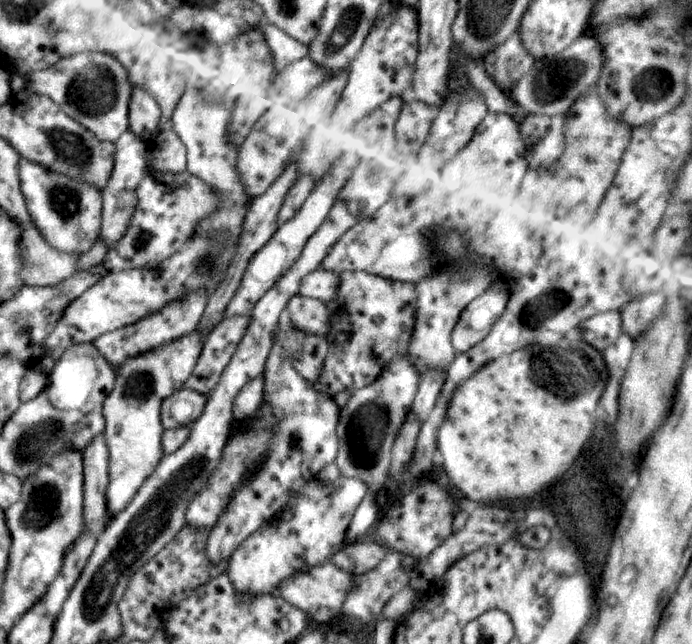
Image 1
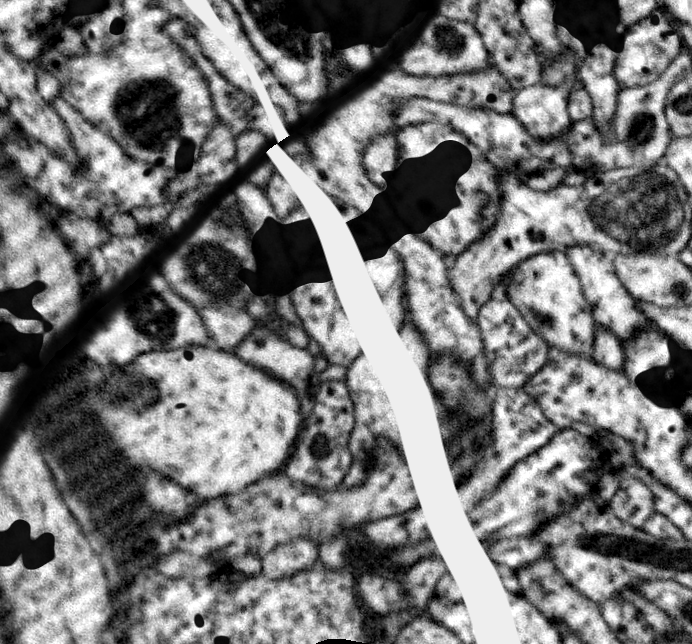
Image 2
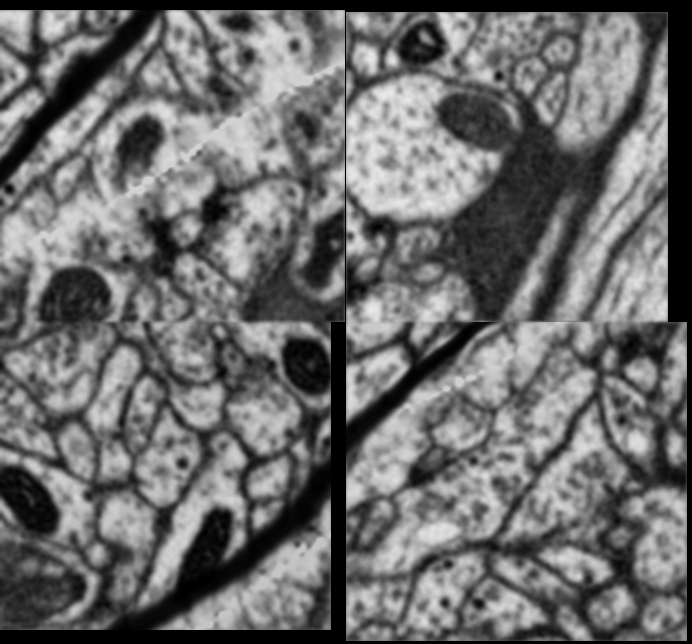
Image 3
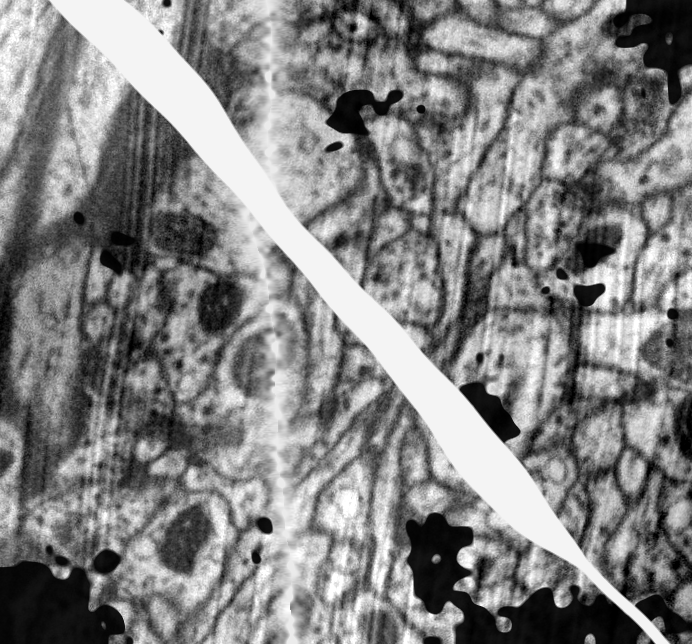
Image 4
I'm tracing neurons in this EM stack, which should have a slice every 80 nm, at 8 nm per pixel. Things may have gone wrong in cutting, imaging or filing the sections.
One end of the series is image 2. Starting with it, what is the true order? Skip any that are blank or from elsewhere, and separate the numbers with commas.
2, 4, 3, 1

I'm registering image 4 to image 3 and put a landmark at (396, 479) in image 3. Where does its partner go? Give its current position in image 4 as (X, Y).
(628, 92)

